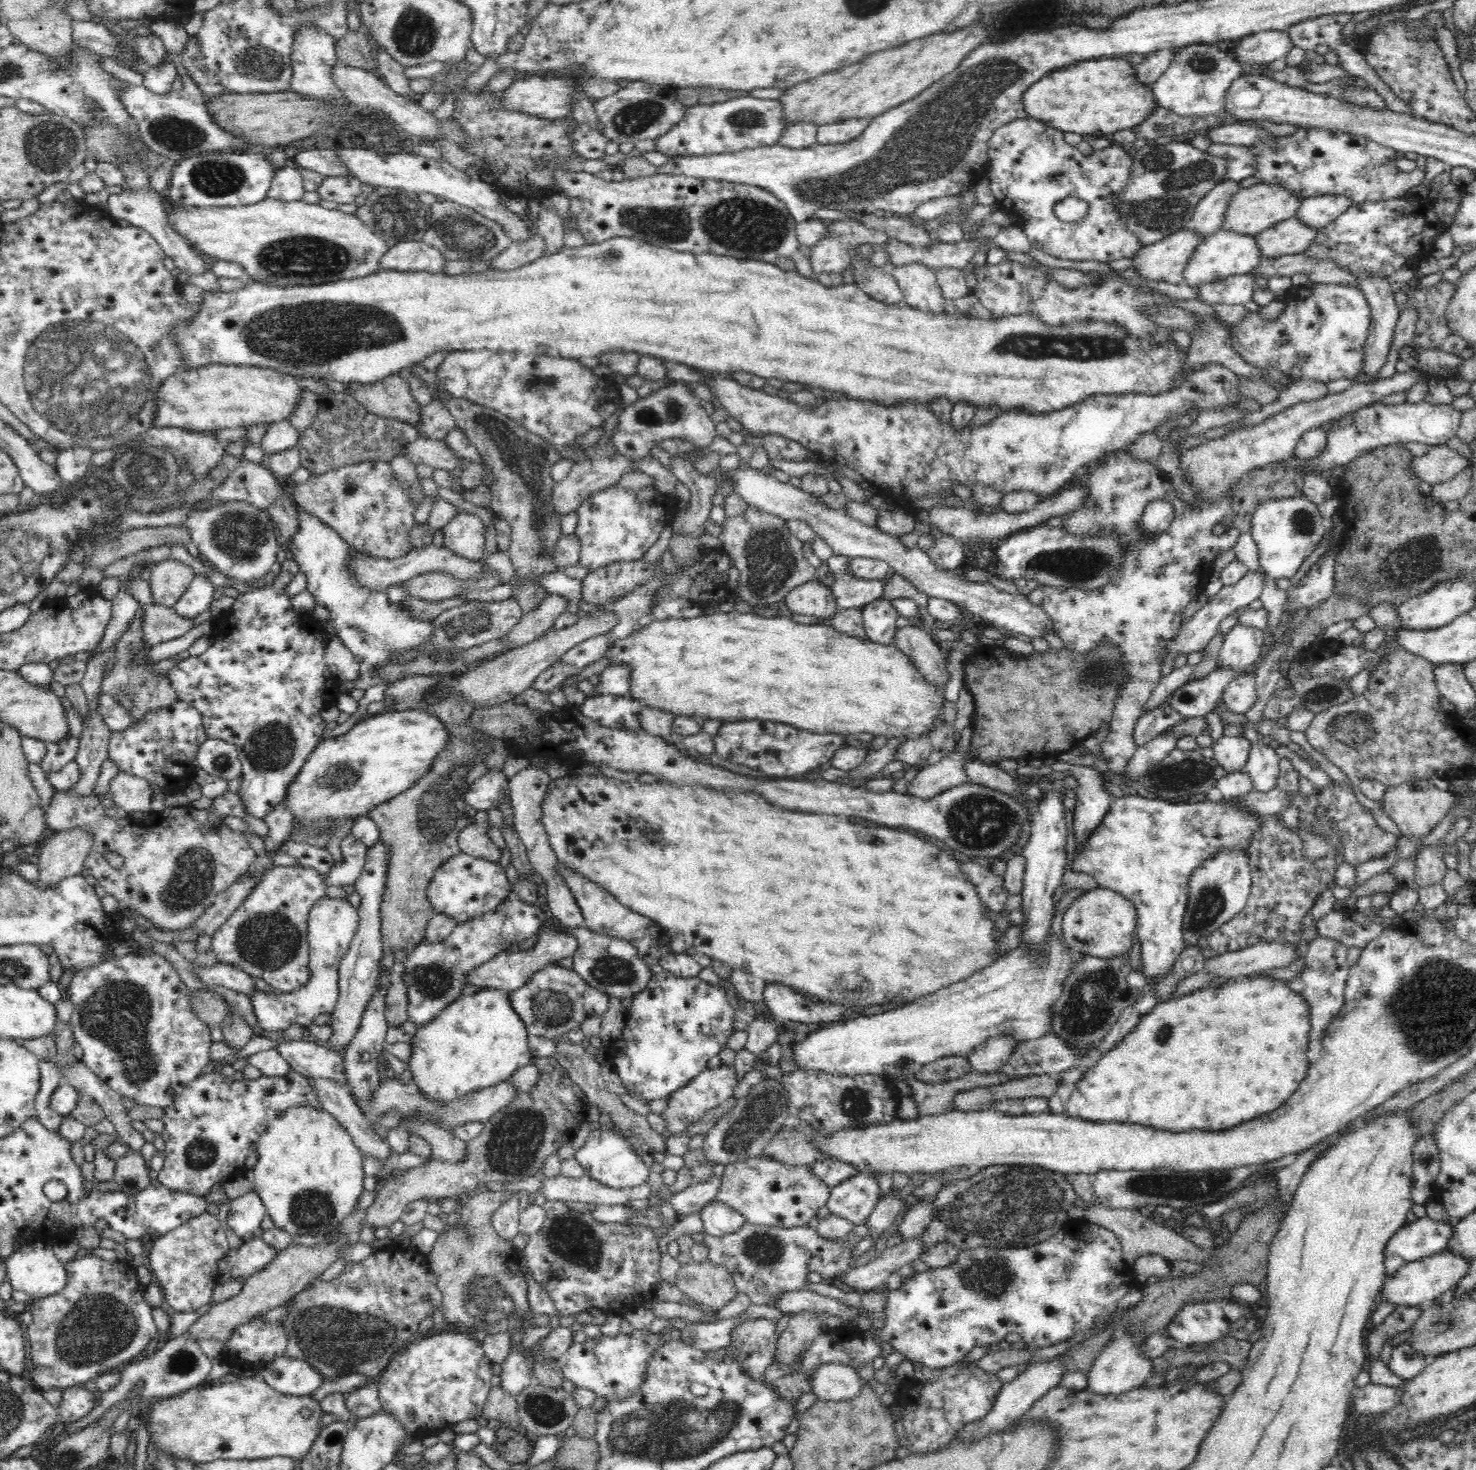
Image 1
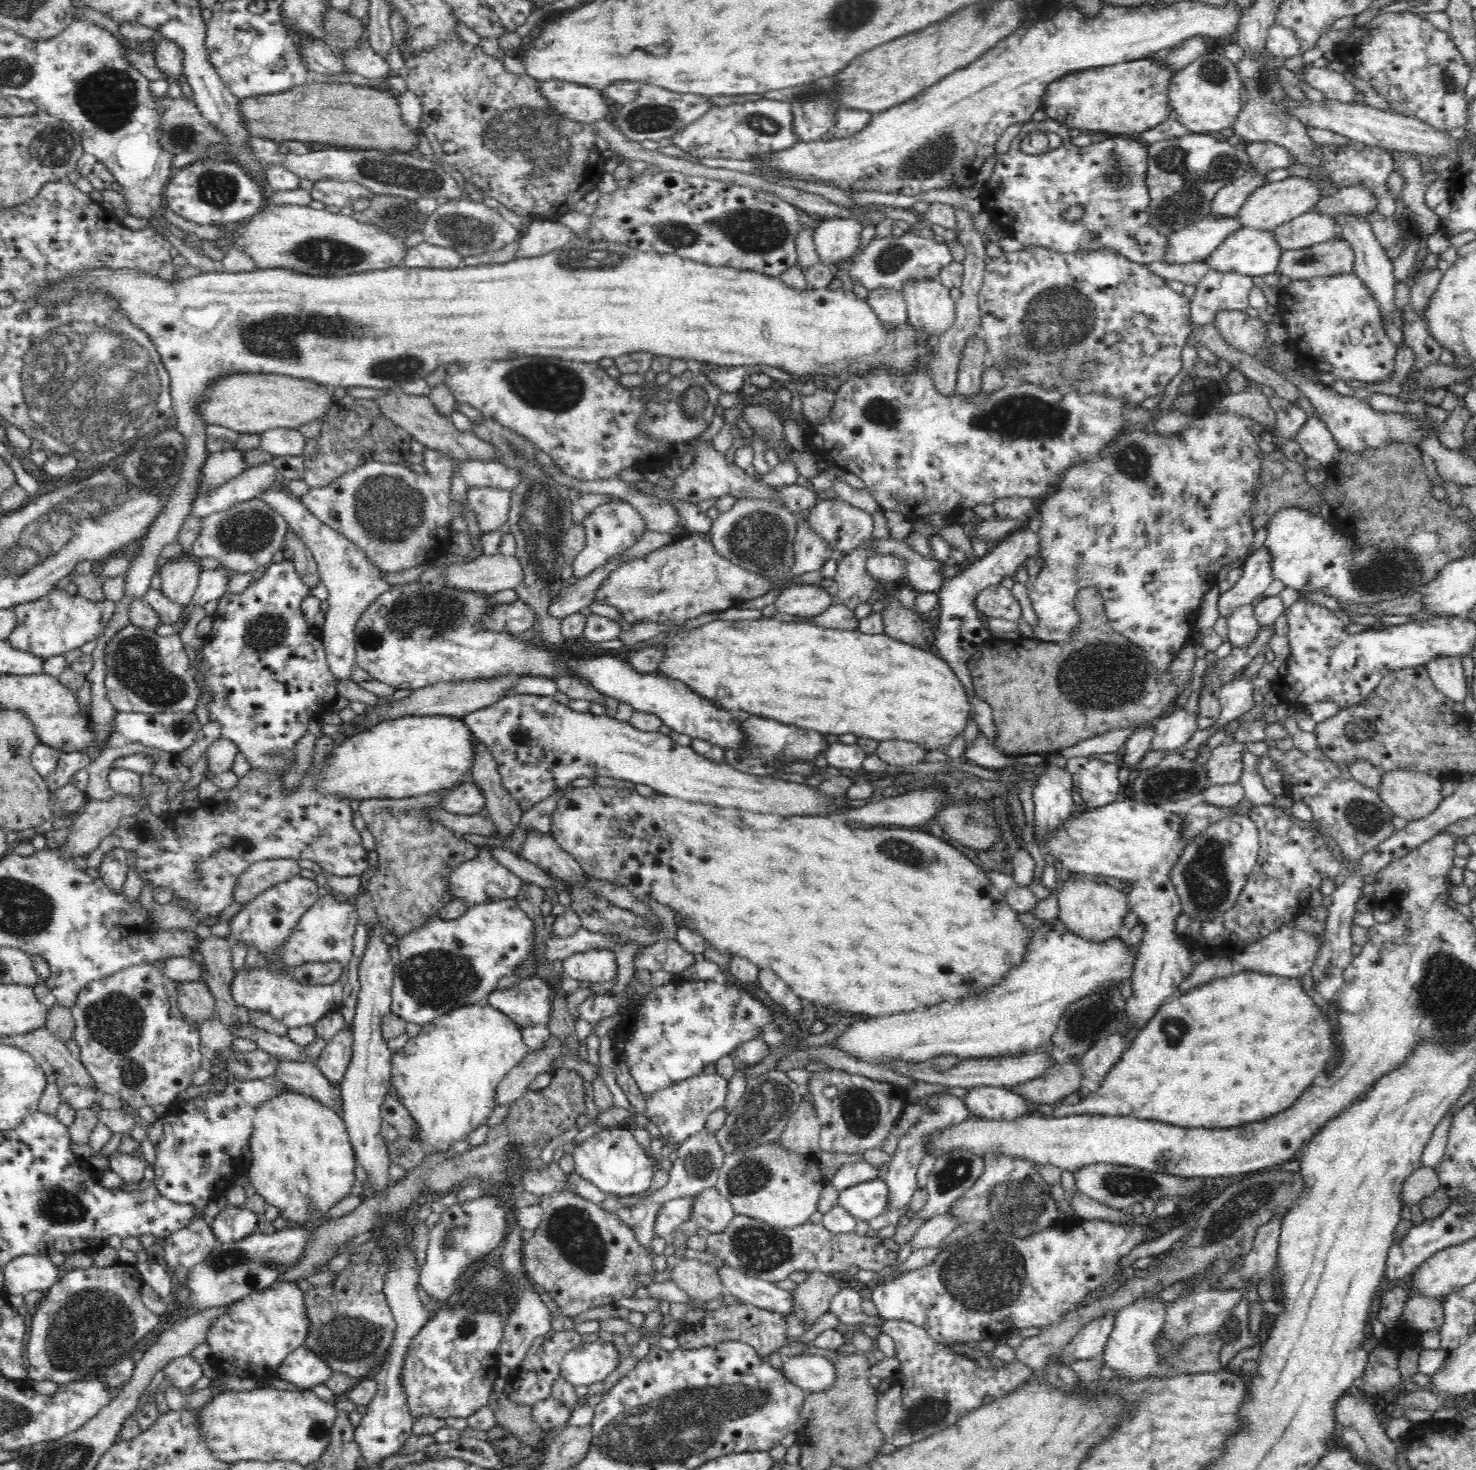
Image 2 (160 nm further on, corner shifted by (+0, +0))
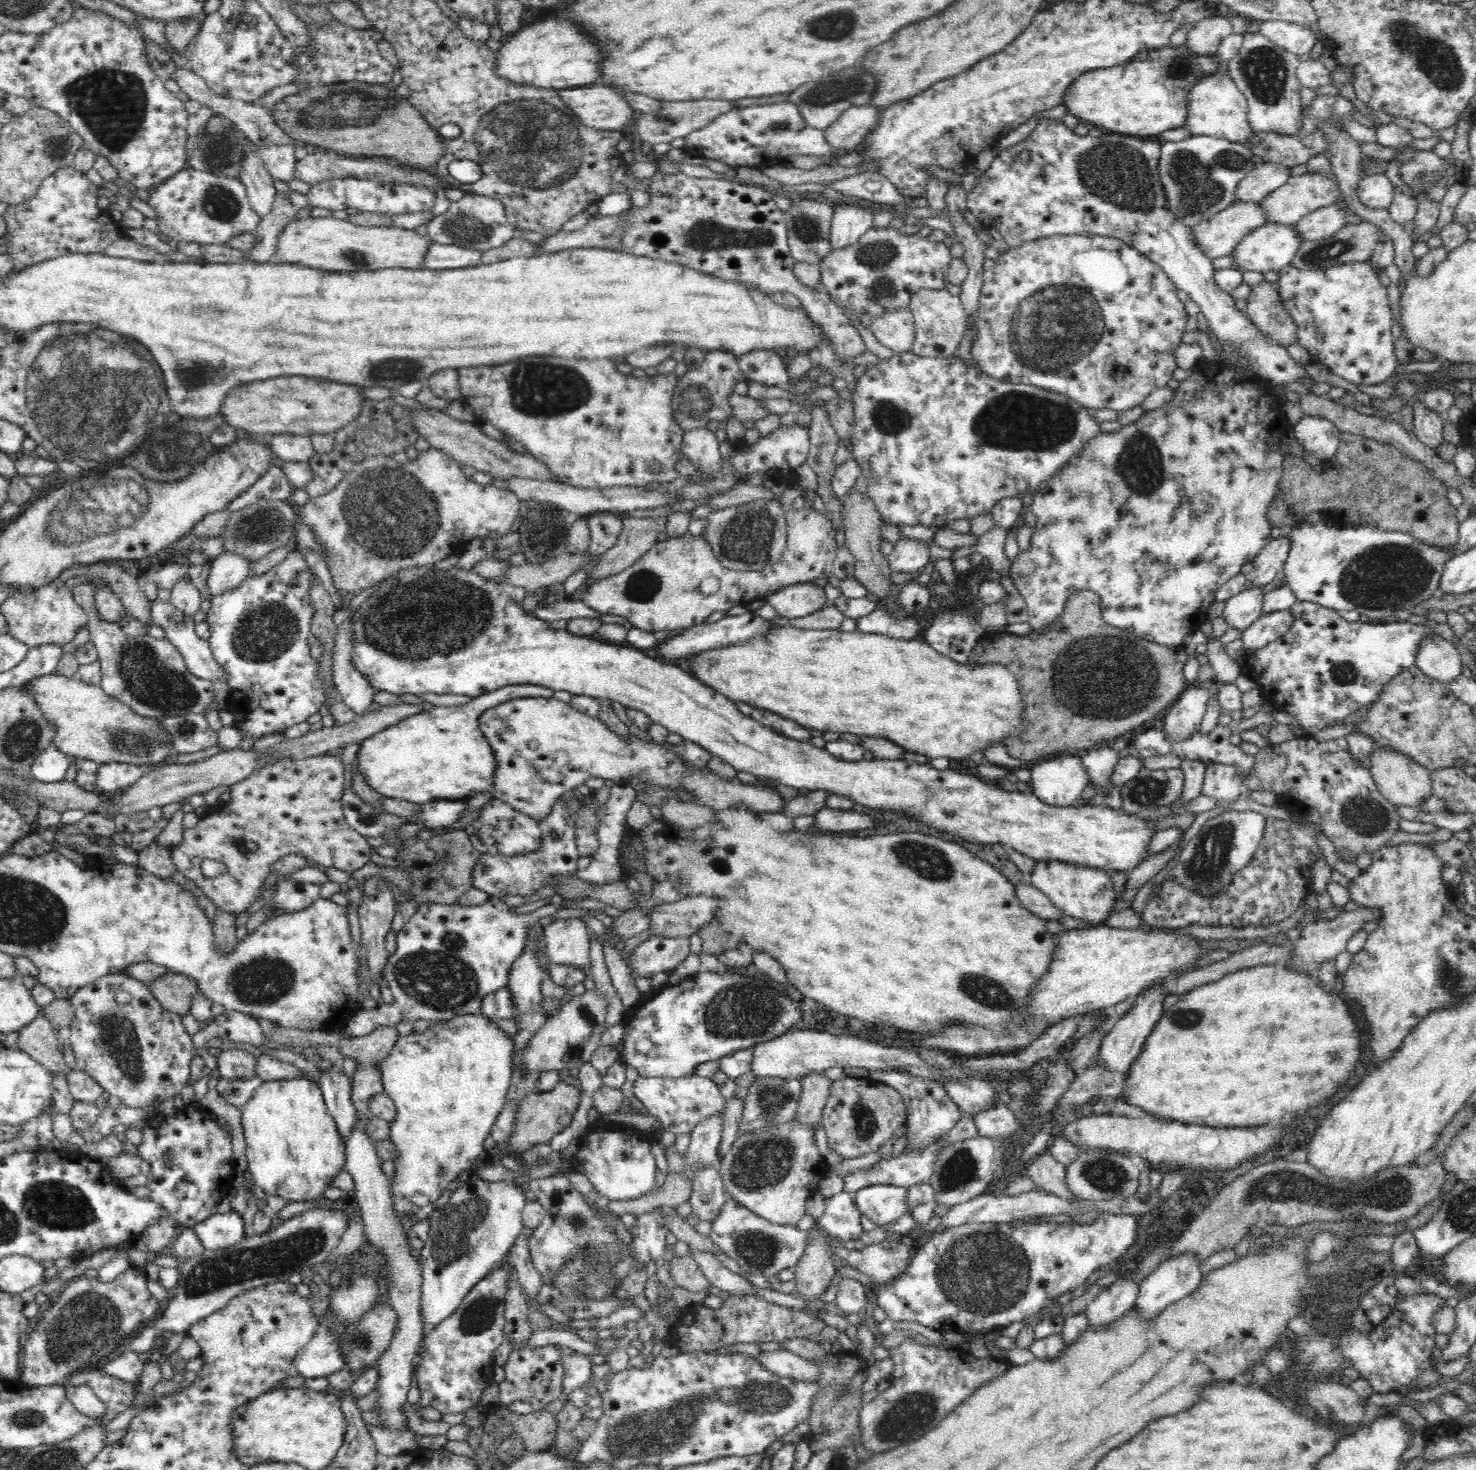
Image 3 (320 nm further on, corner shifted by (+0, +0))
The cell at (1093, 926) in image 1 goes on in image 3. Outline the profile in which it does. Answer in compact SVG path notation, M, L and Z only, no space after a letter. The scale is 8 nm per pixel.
M1040 860L1027 875L1027 882L1048 896L1052 904L1066 913L1066 916L1080 918L1088 923L1102 925L1111 914L1116 899L1111 874L1093 866L1082 866L1061 860Z

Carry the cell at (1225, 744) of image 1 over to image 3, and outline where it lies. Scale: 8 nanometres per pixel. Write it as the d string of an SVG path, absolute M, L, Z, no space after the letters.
M1207 763L1200 795L1216 801L1216 806L1227 808L1244 790L1237 768L1225 764Z

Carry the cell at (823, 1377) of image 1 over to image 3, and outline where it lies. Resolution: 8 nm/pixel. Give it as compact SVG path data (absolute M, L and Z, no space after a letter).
M782 1349L772 1352L760 1351L754 1359L767 1371L781 1377L816 1380L821 1374L820 1365L818 1367L814 1365L816 1362Z

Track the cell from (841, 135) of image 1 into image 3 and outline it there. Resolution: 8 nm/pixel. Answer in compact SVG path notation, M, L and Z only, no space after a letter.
M873 105L850 107L825 130L826 138L834 148L854 152L878 124L879 113Z

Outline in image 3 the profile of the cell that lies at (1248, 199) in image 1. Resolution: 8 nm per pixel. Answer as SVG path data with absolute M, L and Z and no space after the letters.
M1308 170L1302 175L1292 175L1286 184L1277 188L1261 202L1261 207L1265 210L1269 222L1295 225L1301 218L1318 210L1318 208L1336 203L1340 195L1339 182L1333 170L1330 172Z

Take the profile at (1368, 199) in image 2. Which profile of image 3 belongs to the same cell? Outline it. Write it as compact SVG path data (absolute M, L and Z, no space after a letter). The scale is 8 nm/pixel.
M1384 172L1372 175L1364 175L1358 185L1360 200L1366 206L1378 209L1387 209L1393 201L1396 187Z

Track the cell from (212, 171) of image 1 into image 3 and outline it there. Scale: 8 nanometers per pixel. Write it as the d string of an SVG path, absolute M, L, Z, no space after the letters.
M184 168L174 176L168 177L162 184L152 187L145 201L156 213L157 225L162 239L172 239L174 243L197 243L198 245L227 246L242 234L254 234L260 215L256 214L250 206L247 190L243 182L232 177L223 177L206 171Z

